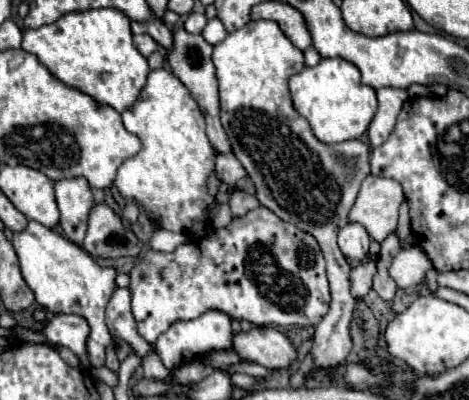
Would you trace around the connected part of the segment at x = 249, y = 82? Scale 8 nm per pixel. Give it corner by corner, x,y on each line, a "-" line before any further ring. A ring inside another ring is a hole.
252,20
228,34
226,40
214,46
212,62
218,78
222,126
232,142
234,156
256,186
256,198
278,218
310,232
326,258
332,302
328,314
316,326
312,376
322,384
330,384
332,372
340,368
352,348
348,328
354,310
348,284
350,266
336,240
338,228
348,224
348,212
354,206
360,182
370,174
368,146
360,140
324,144
312,134
308,122
296,114
288,92
288,78
302,72
304,54
284,36
276,22
-
352,166
356,166
356,176
352,176

